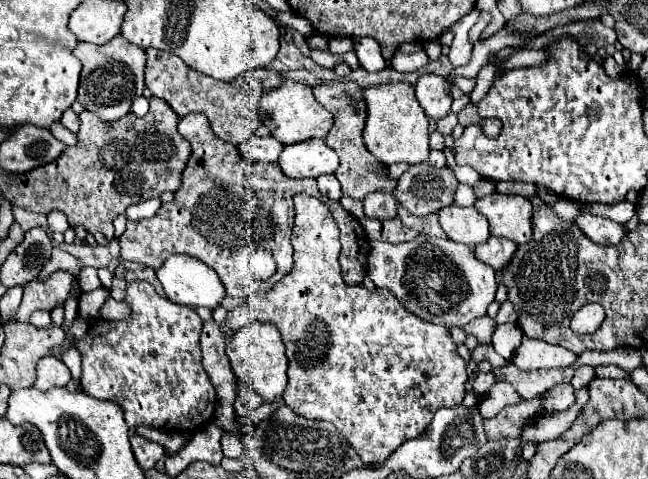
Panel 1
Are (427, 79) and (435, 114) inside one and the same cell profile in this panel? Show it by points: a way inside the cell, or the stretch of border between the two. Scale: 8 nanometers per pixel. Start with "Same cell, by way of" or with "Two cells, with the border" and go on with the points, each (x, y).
Same cell, by way of (428, 104)

